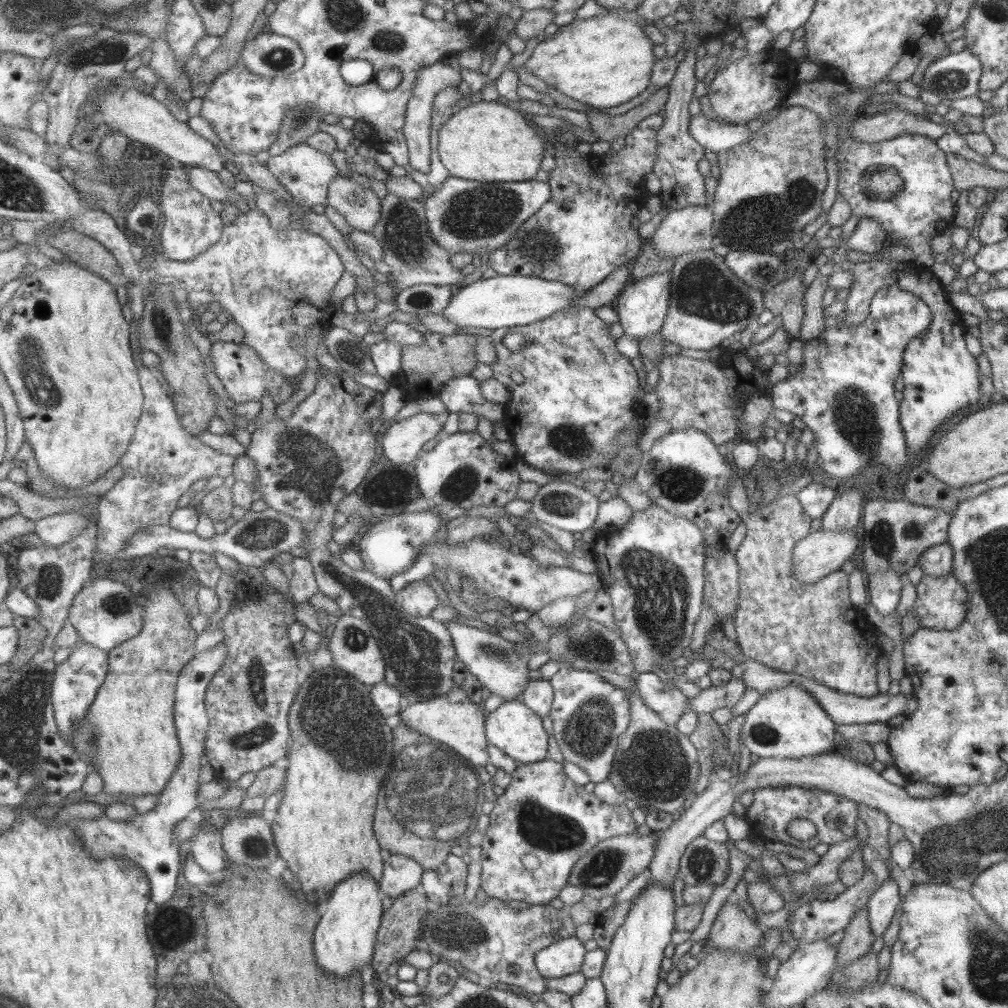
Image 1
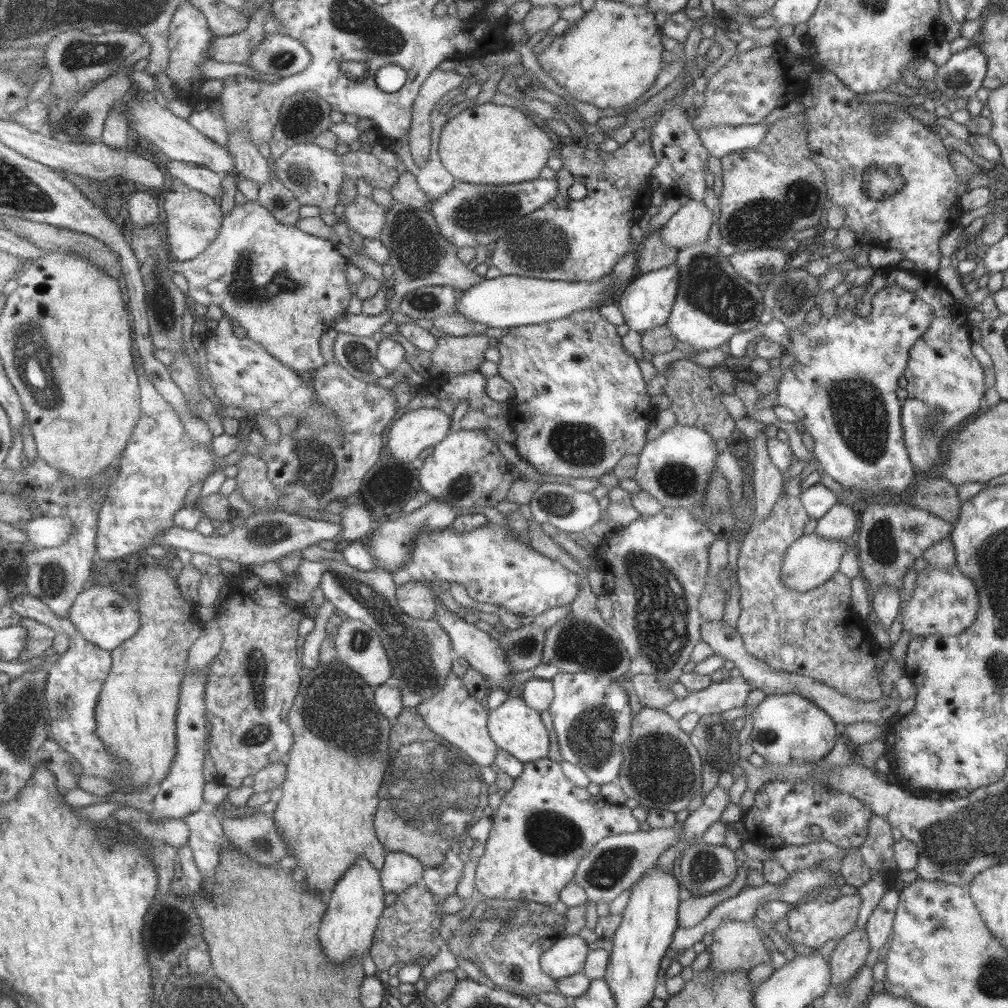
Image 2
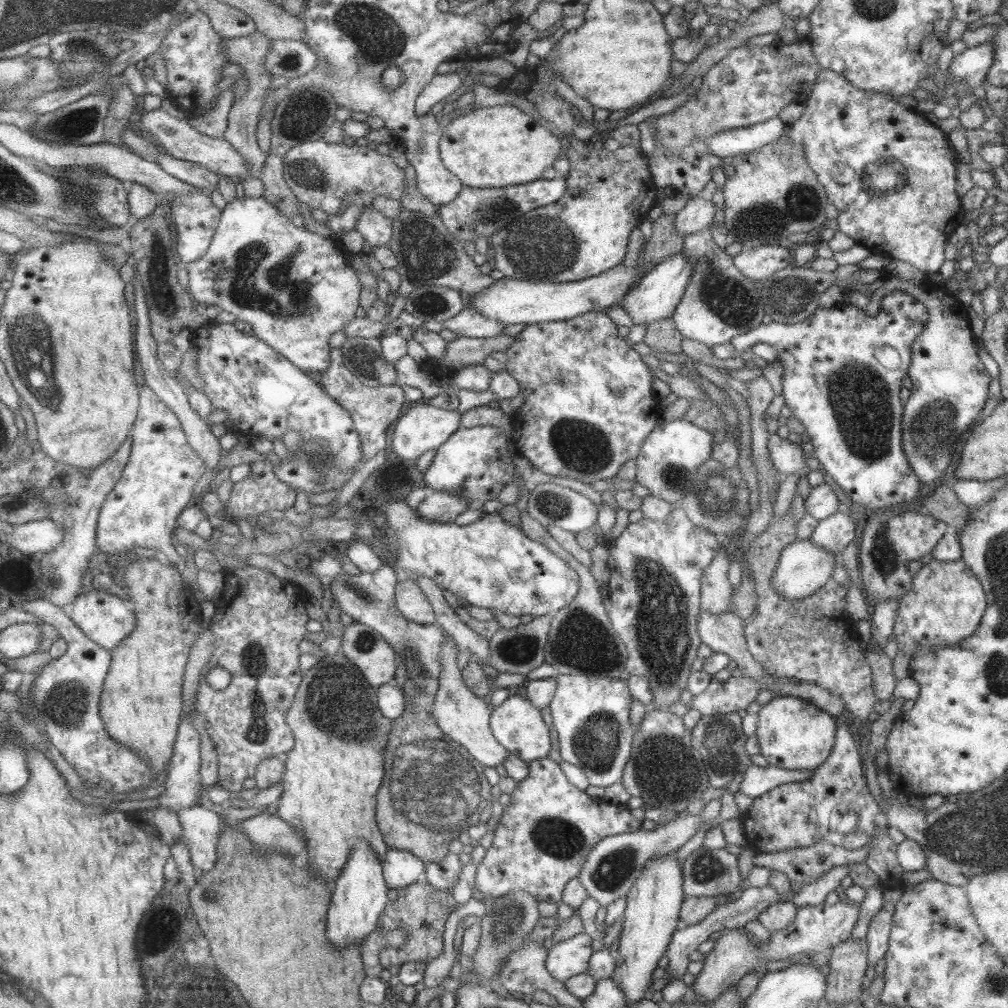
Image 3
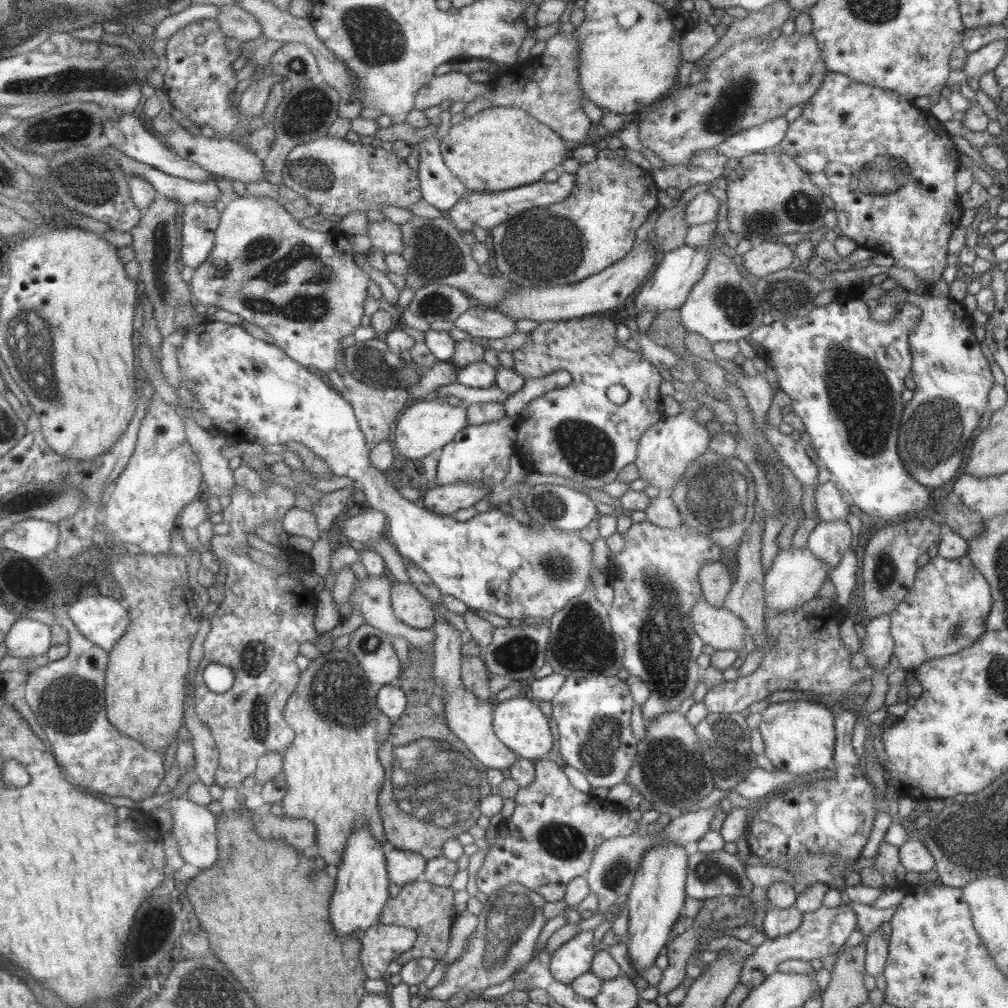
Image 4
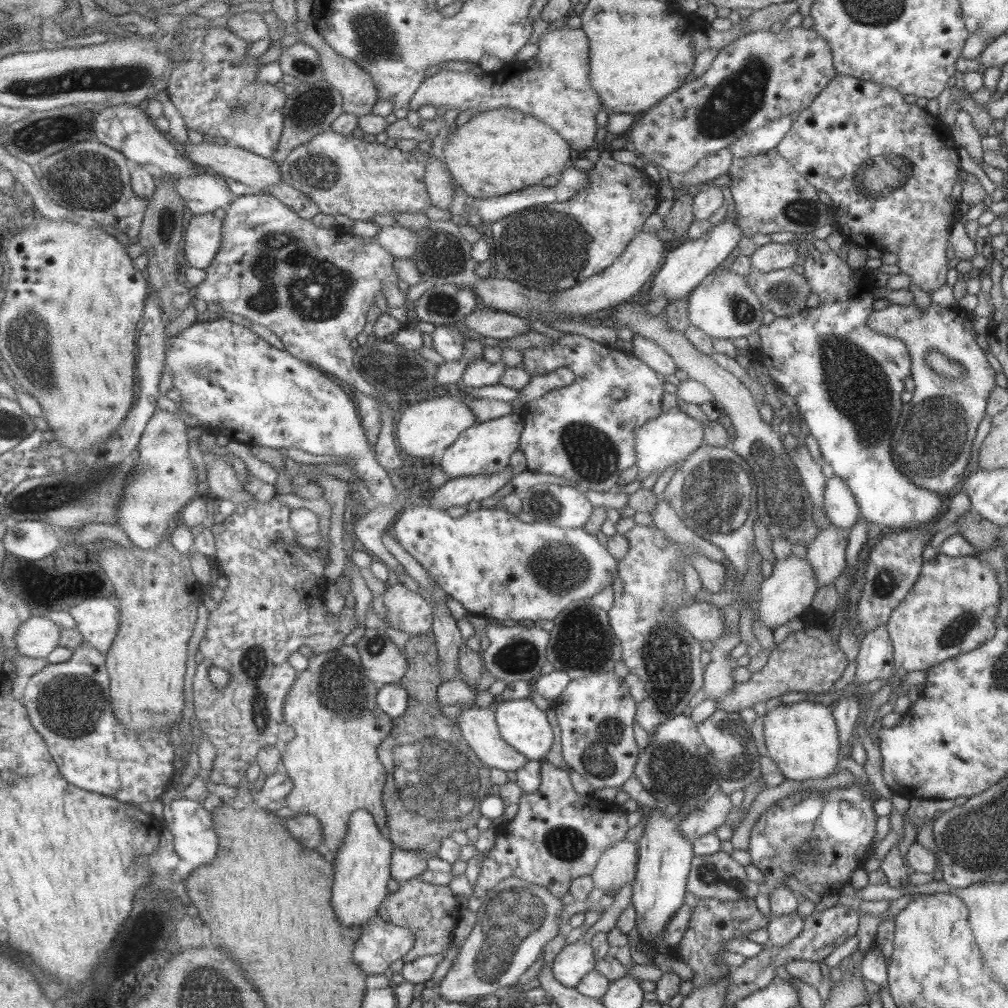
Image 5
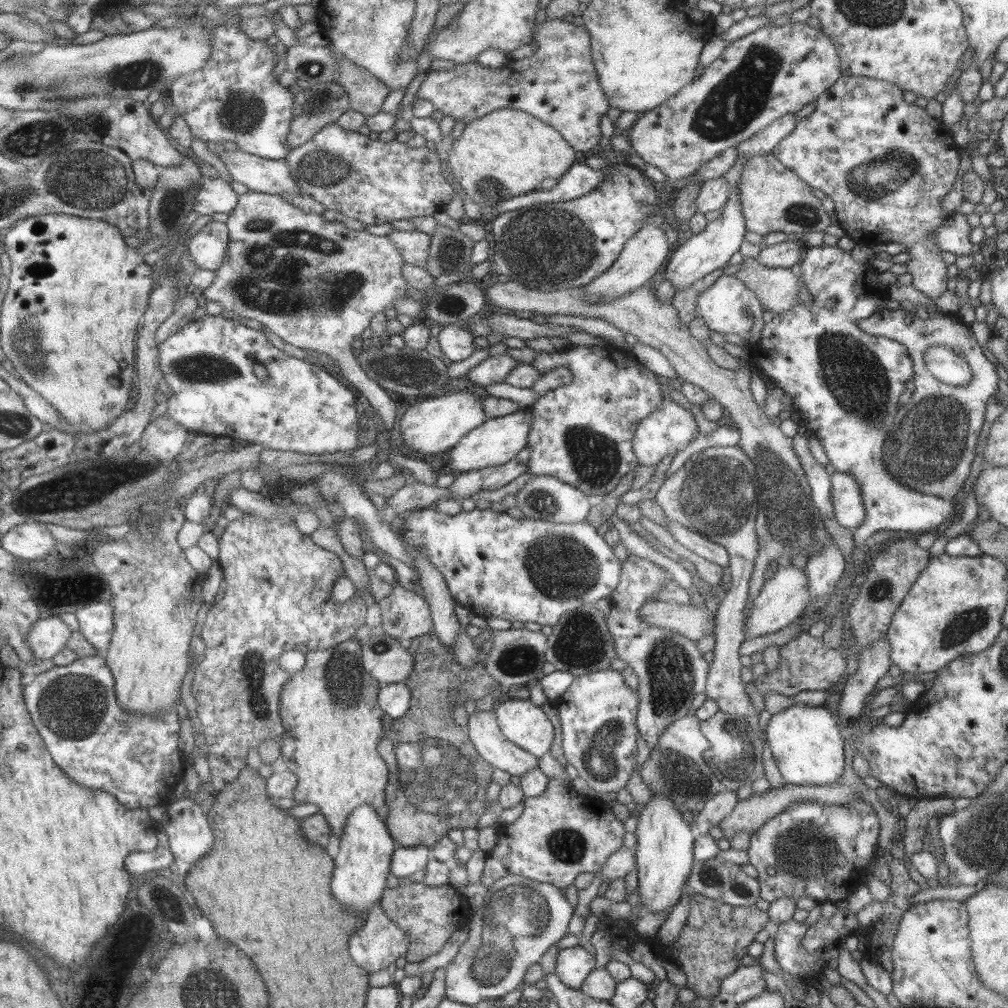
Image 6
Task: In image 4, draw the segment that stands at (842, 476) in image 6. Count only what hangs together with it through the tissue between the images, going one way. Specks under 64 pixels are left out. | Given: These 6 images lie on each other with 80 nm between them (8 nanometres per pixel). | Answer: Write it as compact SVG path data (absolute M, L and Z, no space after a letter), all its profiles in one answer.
M831 478L815 486L813 500L815 501L815 514L820 521L844 520L845 515L850 515L848 498Z

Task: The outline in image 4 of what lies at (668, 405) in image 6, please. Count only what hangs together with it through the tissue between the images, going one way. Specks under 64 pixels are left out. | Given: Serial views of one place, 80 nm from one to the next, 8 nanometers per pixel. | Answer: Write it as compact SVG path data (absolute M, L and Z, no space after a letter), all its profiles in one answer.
M679 413L676 416L663 416L661 420L649 426L638 440L636 457L633 463L637 467L638 475L642 480L647 482L649 487L656 488L659 495L670 496L678 480L683 478L688 466L690 466L694 460L700 458L708 449L709 439L710 435L707 429L698 422L695 422L690 415Z

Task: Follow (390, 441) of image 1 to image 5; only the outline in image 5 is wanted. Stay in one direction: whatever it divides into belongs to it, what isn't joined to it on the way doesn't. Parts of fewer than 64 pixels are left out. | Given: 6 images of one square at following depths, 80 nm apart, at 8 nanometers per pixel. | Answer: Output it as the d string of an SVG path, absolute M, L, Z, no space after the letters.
M440 391L429 394L421 402L411 404L400 416L400 421L395 425L398 447L409 456L425 460L433 454L443 452L465 427L476 422L467 406L453 397L443 396Z

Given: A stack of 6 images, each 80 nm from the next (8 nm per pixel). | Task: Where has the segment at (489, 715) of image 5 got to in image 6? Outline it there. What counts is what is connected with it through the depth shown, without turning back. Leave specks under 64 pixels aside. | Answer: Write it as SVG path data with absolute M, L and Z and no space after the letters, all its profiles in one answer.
M493 709L474 712L467 718L467 736L478 755L493 769L519 776L531 770L537 759L505 739Z

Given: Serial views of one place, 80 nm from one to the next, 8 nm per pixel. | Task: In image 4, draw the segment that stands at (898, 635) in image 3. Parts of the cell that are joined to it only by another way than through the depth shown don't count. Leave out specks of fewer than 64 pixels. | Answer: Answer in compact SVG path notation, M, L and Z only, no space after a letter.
M966 555L953 560L940 556L929 559L925 565L917 568L913 584L903 601L900 601L889 614L889 634L894 643L893 654L899 662L899 667L907 672L913 672L925 659L941 658L971 646L985 630L985 618L989 614L991 599L987 581Z

